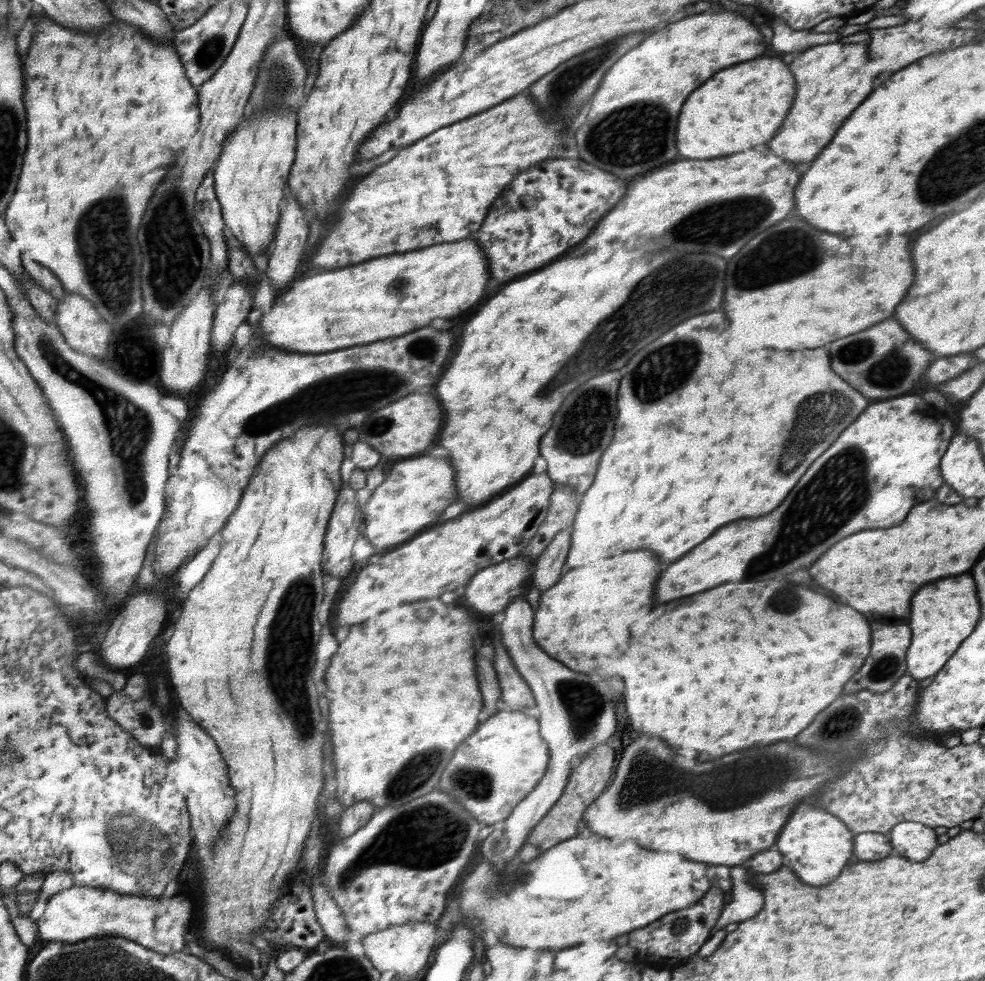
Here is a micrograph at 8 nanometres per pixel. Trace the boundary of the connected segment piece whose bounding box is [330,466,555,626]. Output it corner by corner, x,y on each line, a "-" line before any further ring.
540,466
538,469
528,474
518,483
508,487
500,493
494,500
490,500
488,504
484,504
482,508
476,508
472,512
460,514
454,520
448,520
436,528
428,528
428,532
422,532
412,537
410,542
404,544
404,548
400,546
398,550
392,550
388,554
384,554
378,562
368,564
366,568
360,570
358,574
358,582
352,584
350,590
346,590
342,594
342,598
338,599
336,606
338,610
332,609
330,616
334,618
334,626
346,626
346,624
360,624
366,618
370,618
372,614
378,614
380,608
386,610
392,606
398,606
402,602
416,602
416,600
424,600
424,598
438,598
445,592
456,590
458,587
467,586
471,578
487,566
494,566
499,562
517,557
528,547
531,538
537,533
538,527
546,519
550,506
550,495
554,490
554,481
549,474
543,471

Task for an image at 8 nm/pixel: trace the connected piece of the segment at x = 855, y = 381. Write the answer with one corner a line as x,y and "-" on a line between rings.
884,320
868,330
850,334
830,344
830,362
832,370
866,398
896,398
904,392
910,392
928,364
932,354
912,342
910,334
896,320

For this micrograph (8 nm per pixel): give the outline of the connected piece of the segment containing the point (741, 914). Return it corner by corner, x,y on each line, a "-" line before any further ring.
749,861
730,867
730,882
729,882
729,890
732,894
732,900
728,902
728,904
723,908
721,915
719,916
718,923
713,927
714,932
716,930
720,930
725,928
728,924
739,923
743,920
752,918
756,916
762,910
762,904
764,904
764,896
762,896
762,892
757,889
754,889
750,882
748,882
748,872
746,869
749,867

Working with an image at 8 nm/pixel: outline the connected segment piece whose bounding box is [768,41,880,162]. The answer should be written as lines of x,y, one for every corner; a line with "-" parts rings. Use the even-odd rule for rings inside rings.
838,41
808,48
788,68
798,82
798,92
784,126
770,140
768,150
782,152
784,162
810,162
828,146
828,140
832,140
852,110
872,92
880,68
870,66
868,48

